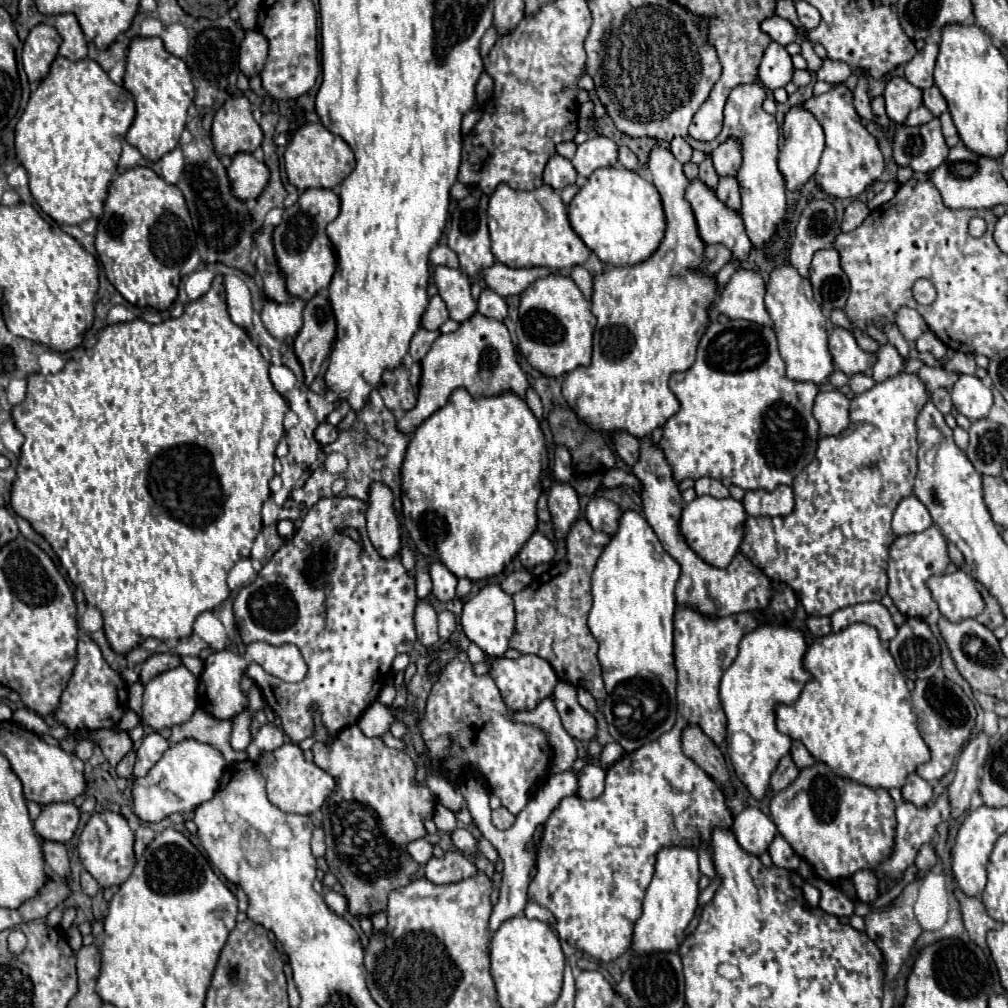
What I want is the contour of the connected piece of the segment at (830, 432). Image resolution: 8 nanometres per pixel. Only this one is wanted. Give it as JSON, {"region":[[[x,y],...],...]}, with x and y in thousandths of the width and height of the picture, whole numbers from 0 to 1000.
{"region":[[[812,389],[806,405],[806,413],[813,423],[813,433],[831,433],[841,425],[841,395],[831,389]]]}

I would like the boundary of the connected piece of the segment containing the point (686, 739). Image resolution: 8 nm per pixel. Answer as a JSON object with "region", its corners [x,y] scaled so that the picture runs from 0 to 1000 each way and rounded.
{"region":[[[685,718],[677,726],[677,744],[683,752],[687,752],[700,768],[704,768],[708,774],[716,776],[718,784],[726,786],[724,768],[720,764],[720,756],[712,740],[694,724],[694,720]]]}

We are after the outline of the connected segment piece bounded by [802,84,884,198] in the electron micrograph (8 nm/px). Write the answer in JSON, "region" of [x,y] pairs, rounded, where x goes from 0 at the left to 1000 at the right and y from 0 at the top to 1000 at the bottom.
{"region":[[[831,83],[815,95],[806,95],[796,103],[798,109],[806,111],[813,121],[819,137],[815,159],[810,171],[810,183],[825,196],[847,196],[855,192],[865,181],[869,181],[877,169],[877,157],[869,137],[859,129],[855,117],[849,113],[845,103],[845,91]]]}

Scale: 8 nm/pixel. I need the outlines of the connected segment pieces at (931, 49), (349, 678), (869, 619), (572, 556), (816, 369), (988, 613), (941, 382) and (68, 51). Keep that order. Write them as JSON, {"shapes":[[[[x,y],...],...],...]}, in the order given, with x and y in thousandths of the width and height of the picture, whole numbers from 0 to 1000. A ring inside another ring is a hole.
{"shapes":[[[[921,42],[915,50],[911,50],[911,54],[899,63],[899,79],[903,83],[907,83],[909,87],[917,89],[923,87],[927,83],[925,79],[925,71],[927,71],[927,63],[929,63],[929,56],[931,56],[931,44]]],[[[329,492],[329,494],[319,494],[319,496],[315,496],[315,498],[312,500],[310,508],[306,508],[304,514],[300,516],[300,520],[298,520],[298,524],[294,526],[294,530],[260,562],[260,565],[258,565],[256,571],[254,571],[254,575],[252,575],[250,579],[242,581],[242,583],[236,587],[234,595],[232,595],[232,615],[234,615],[234,619],[236,619],[238,633],[240,633],[240,637],[242,637],[244,641],[250,639],[250,637],[254,637],[254,635],[266,637],[266,639],[272,639],[272,641],[278,641],[278,639],[288,637],[288,639],[294,639],[294,641],[300,645],[300,651],[302,651],[302,655],[304,655],[304,659],[306,659],[306,669],[304,669],[304,673],[302,673],[300,677],[296,677],[296,679],[276,677],[274,671],[268,671],[258,659],[252,659],[252,657],[246,659],[246,663],[242,665],[242,671],[246,671],[248,675],[252,675],[252,679],[258,683],[262,694],[266,696],[266,700],[278,710],[280,720],[282,720],[282,726],[284,726],[284,728],[290,732],[290,736],[294,736],[294,738],[300,736],[300,734],[304,734],[304,732],[308,732],[308,730],[312,728],[312,716],[310,716],[310,710],[308,710],[308,700],[310,700],[310,698],[315,698],[315,700],[319,702],[319,720],[323,722],[323,726],[325,726],[325,730],[327,730],[327,734],[325,734],[323,738],[329,738],[329,734],[335,730],[335,726],[339,726],[341,722],[345,722],[345,718],[355,716],[355,712],[359,710],[359,706],[375,692],[377,685],[383,681],[385,671],[387,671],[387,663],[389,663],[389,655],[391,655],[395,649],[399,649],[399,647],[409,647],[411,637],[413,637],[413,627],[411,627],[413,581],[411,581],[411,573],[405,569],[405,565],[399,561],[397,551],[383,555],[379,554],[379,552],[373,548],[373,544],[369,542],[369,538],[365,536],[365,530],[363,530],[363,512],[361,512],[361,508],[363,508],[363,500],[361,500],[359,496],[355,496],[355,494]],[[341,524],[351,524],[351,526],[355,526],[355,530],[359,532],[357,538],[353,538],[353,536],[349,536],[347,532],[343,532],[343,530],[341,530]],[[315,552],[317,552],[317,556],[319,556],[319,563],[317,563],[317,565],[315,565],[315,562],[312,562],[312,560],[308,562],[310,554],[315,554]],[[313,579],[315,579],[315,583],[317,583],[317,591],[321,593],[321,601],[313,601]]],[[[857,597],[857,599],[833,603],[823,611],[823,615],[825,615],[827,627],[833,627],[835,623],[839,623],[843,619],[857,617],[857,619],[863,619],[871,625],[873,635],[877,639],[881,639],[881,635],[889,631],[889,619],[885,617],[883,607],[873,597]]],[[[579,512],[573,514],[562,536],[562,552],[540,569],[532,571],[526,581],[510,589],[512,627],[506,635],[506,643],[544,655],[556,675],[583,685],[593,696],[601,692],[601,685],[597,663],[591,653],[593,637],[587,631],[581,613],[587,601],[587,563],[591,562],[591,556],[595,554],[595,548],[599,546],[603,536],[605,532],[599,528],[591,528]]],[[[786,264],[770,266],[760,284],[760,306],[768,319],[774,353],[780,359],[780,373],[790,379],[817,381],[827,369],[827,357],[819,339],[819,317],[808,298],[804,278],[796,276]]],[[[970,577],[970,585],[974,587],[974,591],[976,591],[976,597],[978,597],[978,603],[976,603],[976,607],[968,613],[972,619],[976,619],[978,623],[982,623],[982,625],[986,625],[986,623],[990,623],[990,621],[994,621],[996,619],[996,611],[994,611],[994,607],[992,607],[992,601],[990,601],[990,597],[978,587],[978,583]]],[[[915,363],[909,373],[913,373],[913,377],[919,383],[921,393],[925,393],[925,389],[933,383],[944,383],[950,377],[950,371],[942,371],[937,365],[923,365],[923,363]]],[[[60,14],[56,16],[54,28],[62,36],[60,44],[60,56],[67,60],[81,60],[87,52],[87,42],[83,38],[83,32],[75,20],[73,14]]]]}

